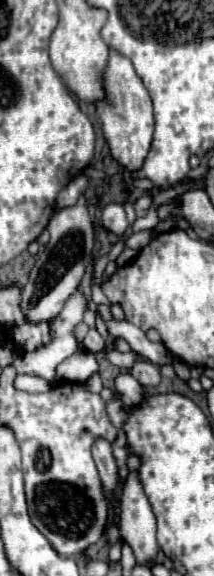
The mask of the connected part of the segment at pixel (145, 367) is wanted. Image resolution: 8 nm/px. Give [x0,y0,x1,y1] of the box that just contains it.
[130,359,162,387]

